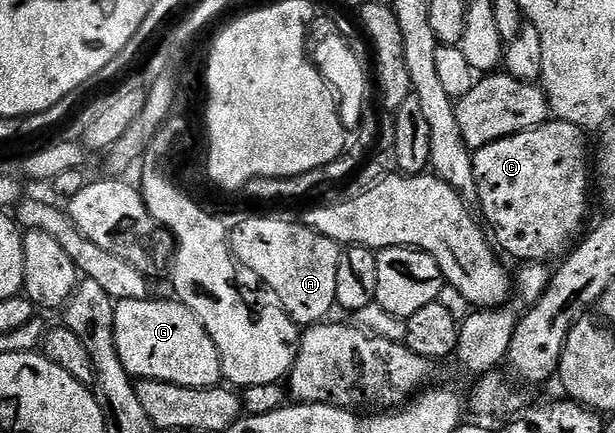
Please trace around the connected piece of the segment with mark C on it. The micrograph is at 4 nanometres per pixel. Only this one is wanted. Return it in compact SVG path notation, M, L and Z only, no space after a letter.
M550 120L542 126L495 140L473 154L473 175L478 199L482 203L485 201L489 206L509 206L509 210L487 211L484 221L496 245L502 251L505 249L511 257L518 258L518 263L552 263L552 258L560 259L574 245L578 235L586 229L585 217L589 214L591 150L589 154L589 142L585 138L588 138L586 131L575 124Z

